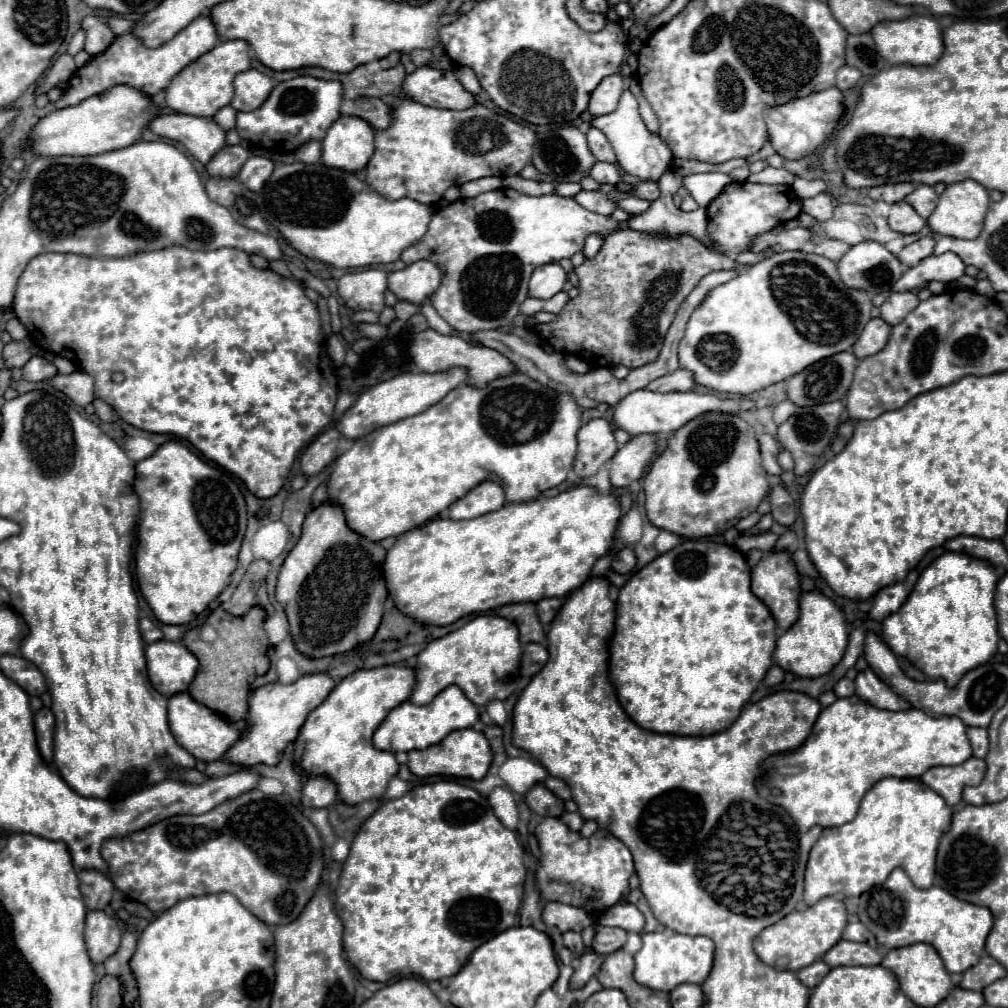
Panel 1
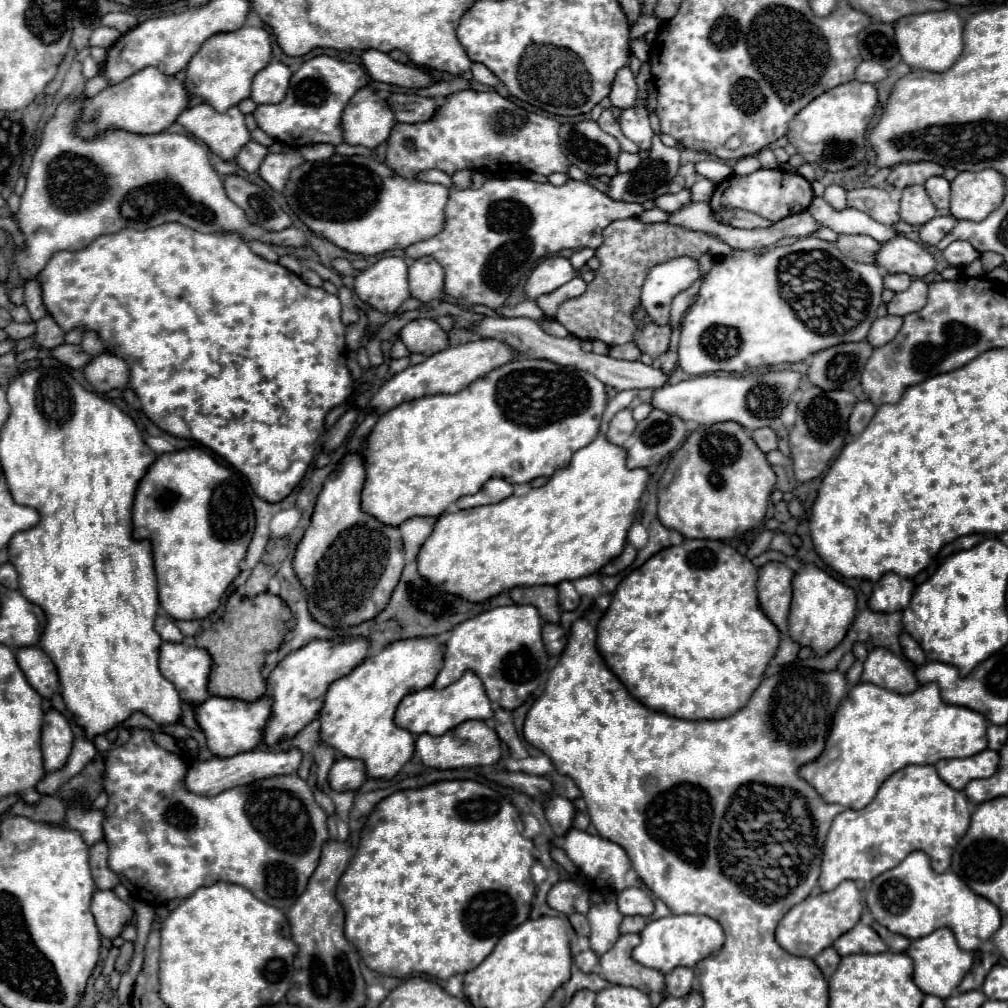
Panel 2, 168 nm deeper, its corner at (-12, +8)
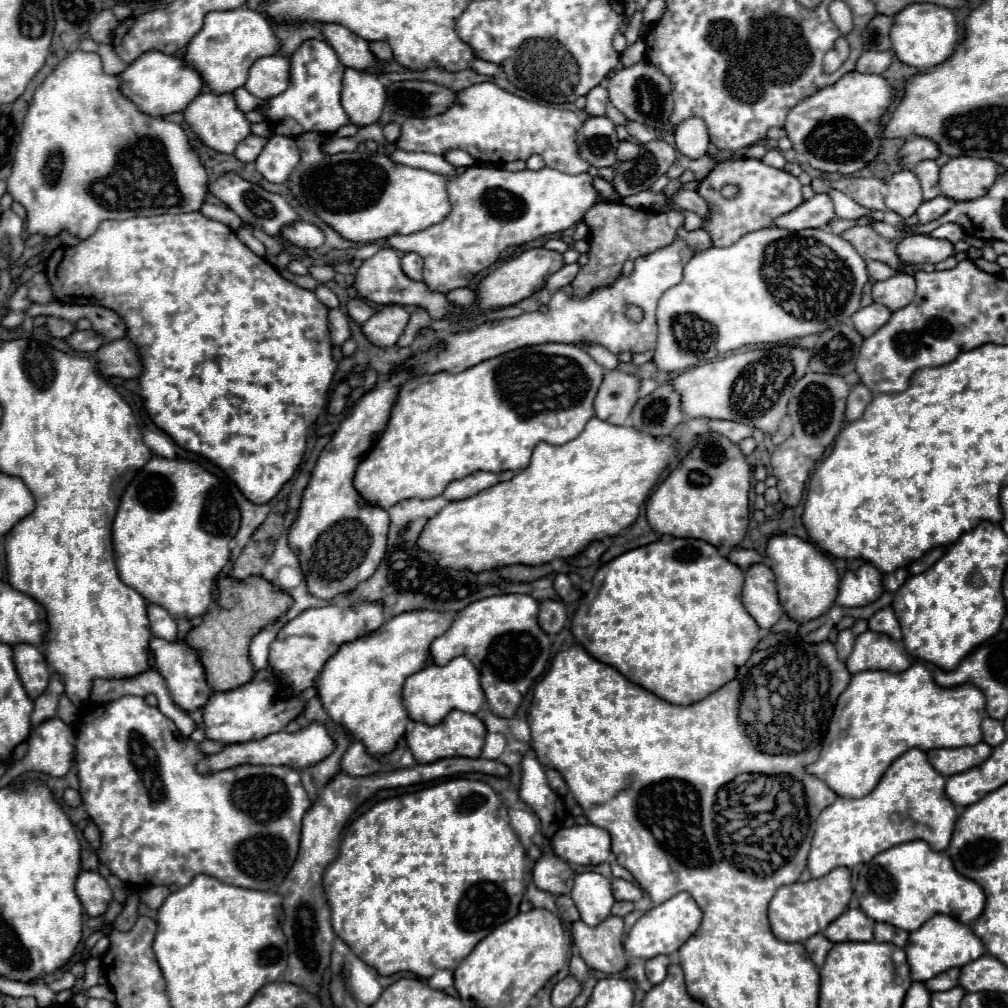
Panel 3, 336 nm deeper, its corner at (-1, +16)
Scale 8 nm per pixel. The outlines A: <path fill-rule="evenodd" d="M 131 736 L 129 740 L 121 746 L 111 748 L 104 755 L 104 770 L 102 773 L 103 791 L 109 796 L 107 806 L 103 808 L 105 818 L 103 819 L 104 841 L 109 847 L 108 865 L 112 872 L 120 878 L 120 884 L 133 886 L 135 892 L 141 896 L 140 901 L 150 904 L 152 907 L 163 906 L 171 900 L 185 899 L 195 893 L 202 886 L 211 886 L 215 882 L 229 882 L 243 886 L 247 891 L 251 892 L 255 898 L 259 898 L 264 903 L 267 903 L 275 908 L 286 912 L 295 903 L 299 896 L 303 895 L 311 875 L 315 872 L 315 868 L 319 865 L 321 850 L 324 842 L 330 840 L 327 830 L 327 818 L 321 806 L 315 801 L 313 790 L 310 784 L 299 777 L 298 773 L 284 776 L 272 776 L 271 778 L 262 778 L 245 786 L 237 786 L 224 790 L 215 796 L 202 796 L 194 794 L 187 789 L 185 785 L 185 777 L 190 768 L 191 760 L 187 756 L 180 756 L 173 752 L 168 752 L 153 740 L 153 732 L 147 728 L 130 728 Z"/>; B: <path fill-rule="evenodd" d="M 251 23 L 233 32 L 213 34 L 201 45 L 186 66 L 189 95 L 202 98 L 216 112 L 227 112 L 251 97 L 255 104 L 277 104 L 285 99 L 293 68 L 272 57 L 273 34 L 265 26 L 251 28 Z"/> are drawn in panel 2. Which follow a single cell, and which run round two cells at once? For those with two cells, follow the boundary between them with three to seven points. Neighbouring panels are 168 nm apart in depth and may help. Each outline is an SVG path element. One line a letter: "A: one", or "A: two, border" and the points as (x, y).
A: one
B: two, border (272, 60), (253, 77), (250, 96)

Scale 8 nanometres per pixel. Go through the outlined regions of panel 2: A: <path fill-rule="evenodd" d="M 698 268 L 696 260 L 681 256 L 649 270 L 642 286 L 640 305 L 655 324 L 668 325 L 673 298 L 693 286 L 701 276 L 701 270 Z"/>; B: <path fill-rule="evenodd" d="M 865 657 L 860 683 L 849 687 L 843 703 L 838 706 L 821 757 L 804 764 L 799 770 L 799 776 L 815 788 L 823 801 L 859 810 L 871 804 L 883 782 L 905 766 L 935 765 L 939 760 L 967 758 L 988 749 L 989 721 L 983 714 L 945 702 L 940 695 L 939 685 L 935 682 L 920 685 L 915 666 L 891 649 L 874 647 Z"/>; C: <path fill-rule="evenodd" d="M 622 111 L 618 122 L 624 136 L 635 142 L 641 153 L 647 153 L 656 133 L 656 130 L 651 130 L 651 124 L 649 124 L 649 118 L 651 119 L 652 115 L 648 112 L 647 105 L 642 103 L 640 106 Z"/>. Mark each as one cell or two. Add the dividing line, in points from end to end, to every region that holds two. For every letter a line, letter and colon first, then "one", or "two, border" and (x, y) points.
A: one
B: two, border (860, 681), (876, 683), (899, 693), (909, 693), (919, 684)
C: one

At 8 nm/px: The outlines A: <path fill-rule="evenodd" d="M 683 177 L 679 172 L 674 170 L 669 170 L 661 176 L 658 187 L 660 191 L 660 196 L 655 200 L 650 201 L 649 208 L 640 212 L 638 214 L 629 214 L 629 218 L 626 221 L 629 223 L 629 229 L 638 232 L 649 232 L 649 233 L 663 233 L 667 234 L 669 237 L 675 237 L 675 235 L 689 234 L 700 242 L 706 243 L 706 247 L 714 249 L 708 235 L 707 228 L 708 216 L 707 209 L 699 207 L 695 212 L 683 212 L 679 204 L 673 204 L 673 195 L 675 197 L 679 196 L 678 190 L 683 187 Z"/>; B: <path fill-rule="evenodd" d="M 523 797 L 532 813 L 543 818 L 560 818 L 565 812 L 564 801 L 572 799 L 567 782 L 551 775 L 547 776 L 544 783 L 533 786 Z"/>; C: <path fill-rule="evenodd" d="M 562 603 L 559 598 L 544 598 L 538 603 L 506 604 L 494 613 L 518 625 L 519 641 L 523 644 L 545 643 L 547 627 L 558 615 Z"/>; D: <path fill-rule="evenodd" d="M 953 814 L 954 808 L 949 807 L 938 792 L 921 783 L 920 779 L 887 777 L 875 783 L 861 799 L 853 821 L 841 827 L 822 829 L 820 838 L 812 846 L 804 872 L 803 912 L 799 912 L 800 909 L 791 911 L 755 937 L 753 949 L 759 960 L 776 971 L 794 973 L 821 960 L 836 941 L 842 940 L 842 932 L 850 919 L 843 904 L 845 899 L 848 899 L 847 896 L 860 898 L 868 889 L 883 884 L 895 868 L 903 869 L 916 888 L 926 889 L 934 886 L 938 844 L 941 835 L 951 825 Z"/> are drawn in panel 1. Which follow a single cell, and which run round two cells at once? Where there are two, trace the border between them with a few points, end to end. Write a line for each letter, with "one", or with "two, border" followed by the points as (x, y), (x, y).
A: one
B: two, border (544, 783), (550, 791), (563, 801)
C: two, border (536, 603), (535, 610), (538, 621), (546, 628)
D: two, border (845, 898), (826, 895), (805, 907)

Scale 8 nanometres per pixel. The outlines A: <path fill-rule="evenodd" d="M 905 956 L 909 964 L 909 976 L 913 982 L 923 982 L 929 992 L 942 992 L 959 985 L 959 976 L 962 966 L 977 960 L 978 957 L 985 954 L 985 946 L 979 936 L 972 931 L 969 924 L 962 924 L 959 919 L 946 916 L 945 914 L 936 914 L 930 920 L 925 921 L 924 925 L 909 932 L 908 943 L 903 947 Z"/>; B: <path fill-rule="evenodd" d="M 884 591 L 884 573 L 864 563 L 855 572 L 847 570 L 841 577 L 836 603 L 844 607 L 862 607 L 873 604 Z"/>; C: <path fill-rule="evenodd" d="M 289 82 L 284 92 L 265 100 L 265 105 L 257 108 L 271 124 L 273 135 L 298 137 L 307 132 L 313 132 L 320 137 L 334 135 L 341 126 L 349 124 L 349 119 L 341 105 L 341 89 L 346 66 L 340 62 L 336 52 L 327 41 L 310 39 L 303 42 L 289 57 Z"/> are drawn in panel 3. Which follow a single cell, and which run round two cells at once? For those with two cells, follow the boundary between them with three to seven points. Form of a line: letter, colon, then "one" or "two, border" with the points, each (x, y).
A: two, border (960, 969), (957, 966), (950, 967), (923, 982)
B: one
C: one

